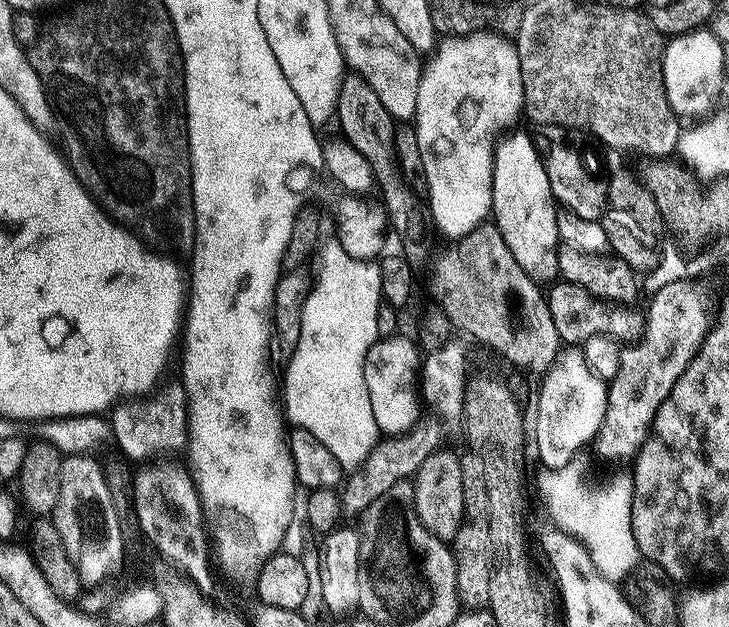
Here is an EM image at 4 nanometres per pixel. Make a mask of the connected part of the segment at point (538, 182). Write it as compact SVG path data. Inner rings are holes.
M513 131L505 135L497 143L494 151L495 160L493 162L493 196L491 219L496 224L498 230L510 248L511 254L522 270L529 277L537 282L557 279L560 271L560 257L558 255L558 245L560 244L558 226L556 225L556 212L558 205L552 199L550 190L550 178L544 169L541 149L532 145L532 140L524 132Z

